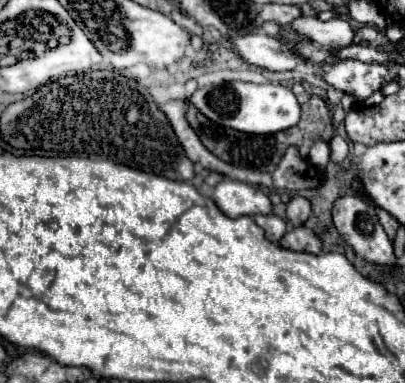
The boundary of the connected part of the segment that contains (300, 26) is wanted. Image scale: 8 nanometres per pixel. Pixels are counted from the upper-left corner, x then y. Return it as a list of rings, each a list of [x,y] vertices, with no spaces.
[[[301,16],[291,22],[293,30],[305,34],[309,40],[317,42],[317,46],[329,48],[345,48],[353,44],[353,28],[347,20],[333,18],[329,22],[321,22],[317,16]]]

